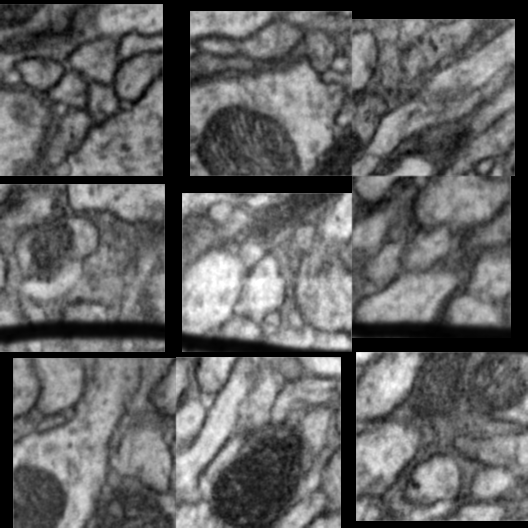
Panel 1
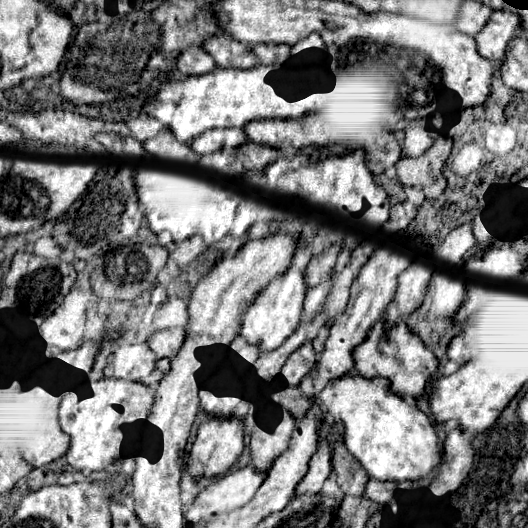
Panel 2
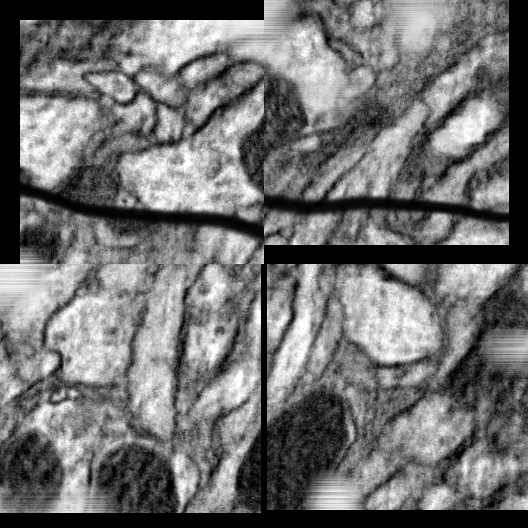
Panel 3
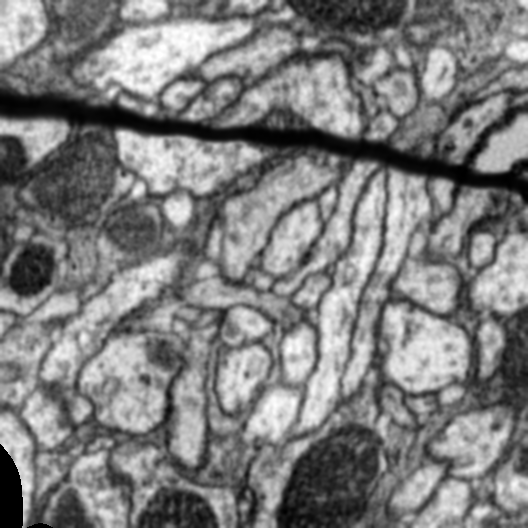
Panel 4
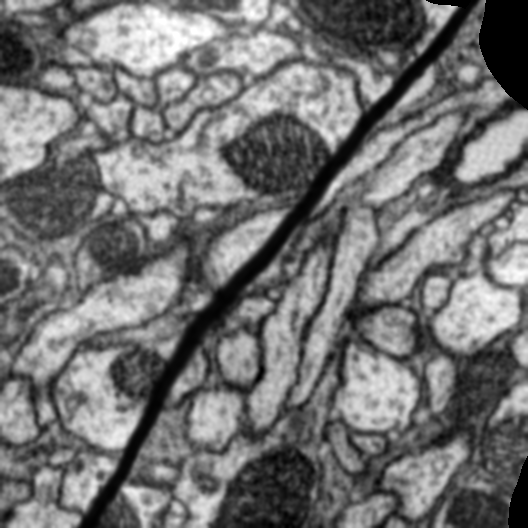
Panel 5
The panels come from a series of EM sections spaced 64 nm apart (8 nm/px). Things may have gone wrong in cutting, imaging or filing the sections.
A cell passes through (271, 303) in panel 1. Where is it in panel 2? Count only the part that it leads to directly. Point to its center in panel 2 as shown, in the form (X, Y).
(314, 302)

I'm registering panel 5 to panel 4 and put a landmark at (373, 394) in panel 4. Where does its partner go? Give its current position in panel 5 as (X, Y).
(313, 425)

